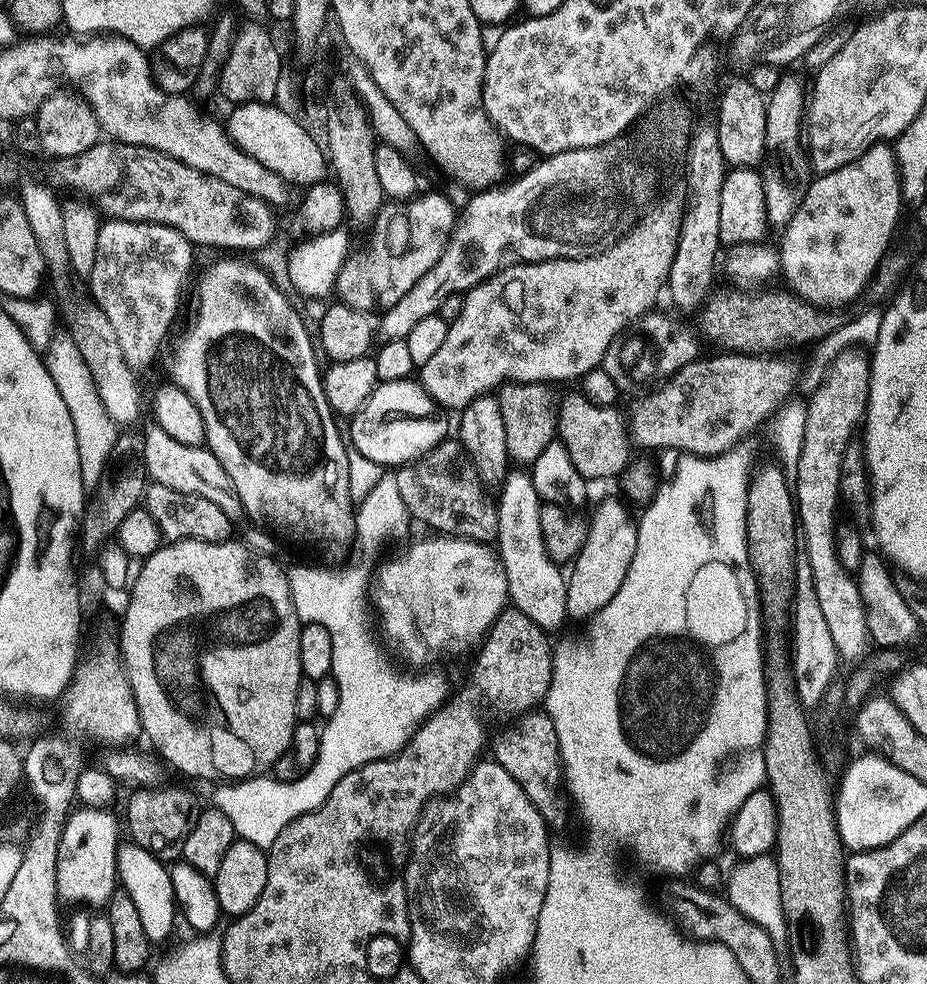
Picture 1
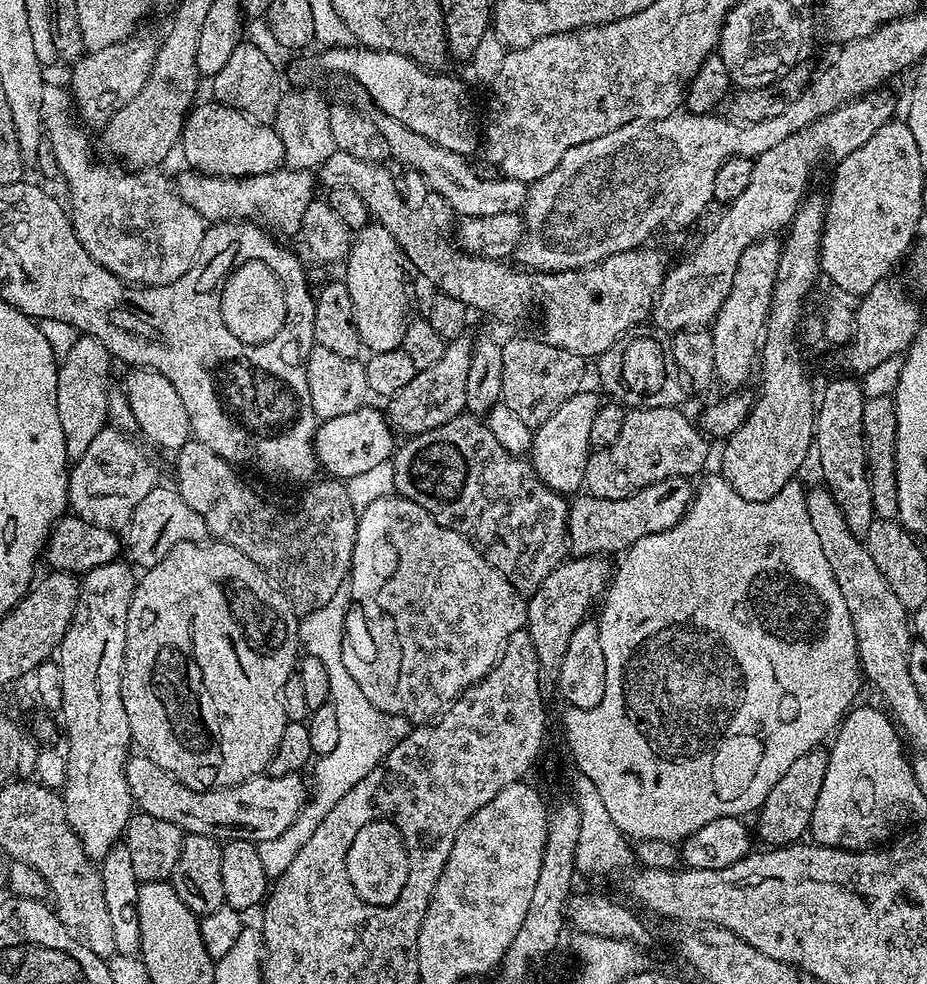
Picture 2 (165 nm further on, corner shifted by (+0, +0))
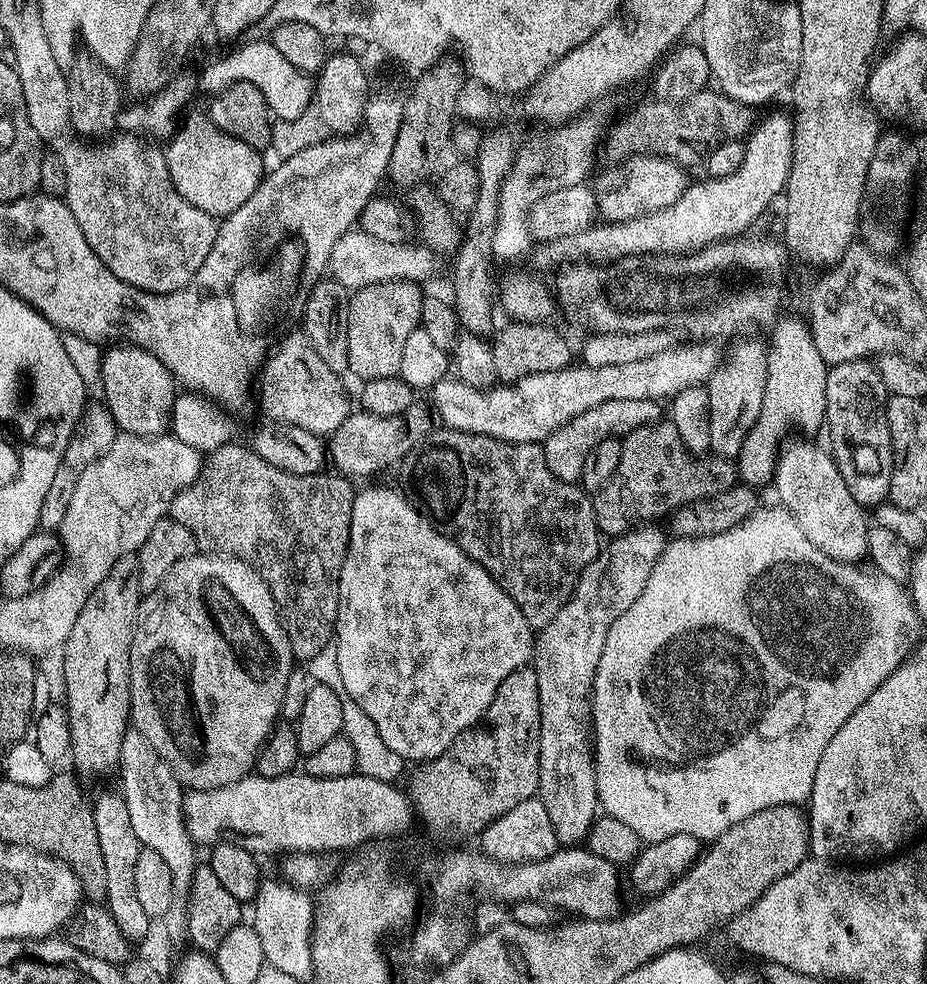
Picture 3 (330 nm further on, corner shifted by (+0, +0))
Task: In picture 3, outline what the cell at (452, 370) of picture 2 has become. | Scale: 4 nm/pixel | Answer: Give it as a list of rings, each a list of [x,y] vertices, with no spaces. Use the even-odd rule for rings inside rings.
[[[360,408],[351,411],[346,421],[338,426],[337,430],[329,435],[326,452],[330,464],[334,464],[333,468],[339,475],[357,478],[356,476],[368,476],[380,468],[392,464],[398,460],[403,461],[406,456],[406,448],[404,452],[404,438],[409,434],[410,428],[404,422],[403,417],[378,415]]]

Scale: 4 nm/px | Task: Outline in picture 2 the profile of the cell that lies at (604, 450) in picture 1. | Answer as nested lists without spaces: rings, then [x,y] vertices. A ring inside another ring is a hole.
[[[679,407],[675,408],[633,408],[625,411],[622,430],[618,438],[610,442],[608,448],[597,448],[591,453],[586,462],[584,475],[584,488],[587,495],[598,498],[626,498],[654,482],[662,482],[667,476],[695,477],[695,472],[704,468],[708,460],[708,444],[705,433],[694,423],[691,424],[680,413]]]

